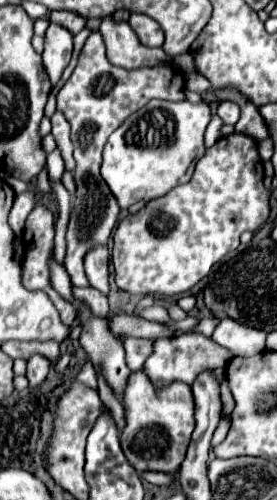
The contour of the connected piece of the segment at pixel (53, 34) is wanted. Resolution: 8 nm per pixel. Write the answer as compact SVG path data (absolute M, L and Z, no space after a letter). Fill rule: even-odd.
M50 23L46 31L46 43L44 43L44 67L50 75L51 88L58 83L64 67L72 59L72 49L74 49L74 35L70 35L64 27L58 27L58 23Z

